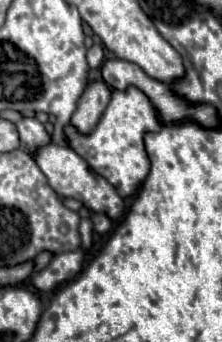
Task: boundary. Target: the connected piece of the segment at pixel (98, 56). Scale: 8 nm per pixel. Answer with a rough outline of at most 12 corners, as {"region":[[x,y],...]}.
{"region":[[92,45],[88,49],[90,69],[98,69],[104,63],[102,45]]}

